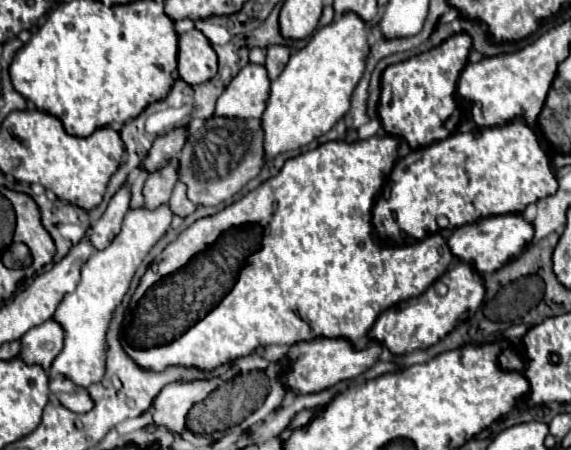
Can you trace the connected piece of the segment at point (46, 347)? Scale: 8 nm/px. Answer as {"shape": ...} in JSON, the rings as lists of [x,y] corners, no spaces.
{"shape":[[[46,320],[42,326],[36,326],[28,330],[20,338],[20,358],[26,364],[38,364],[46,372],[50,370],[50,362],[60,354],[62,350],[62,328],[54,320]]]}

